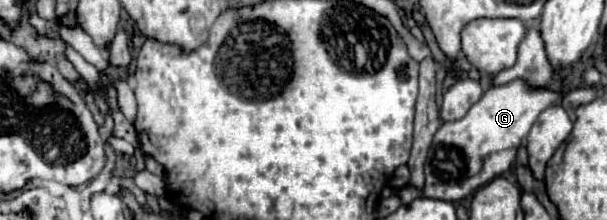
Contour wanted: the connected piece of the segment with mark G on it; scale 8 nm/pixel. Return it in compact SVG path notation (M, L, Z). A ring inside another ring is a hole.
M521 79L509 85L491 87L483 99L467 111L463 119L443 123L437 129L425 161L423 195L429 199L459 201L473 193L477 187L505 173L515 159L521 139L529 133L541 109L547 109L557 99L559 93L549 89L531 89Z

